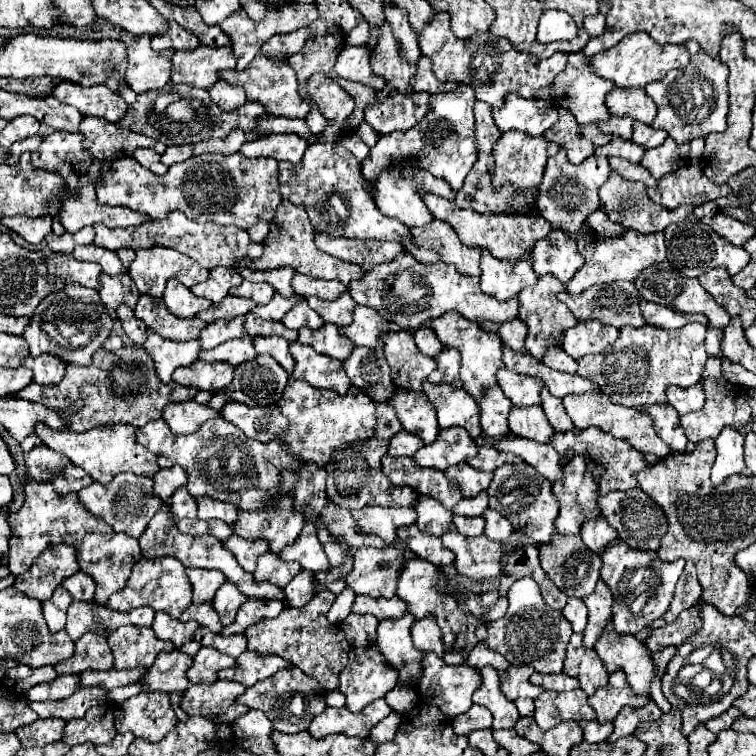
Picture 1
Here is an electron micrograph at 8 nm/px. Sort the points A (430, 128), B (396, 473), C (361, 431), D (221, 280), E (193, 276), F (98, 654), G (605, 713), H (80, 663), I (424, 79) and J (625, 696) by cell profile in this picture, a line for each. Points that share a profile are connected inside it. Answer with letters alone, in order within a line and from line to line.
A
B
C
D
E
F H
G J
I

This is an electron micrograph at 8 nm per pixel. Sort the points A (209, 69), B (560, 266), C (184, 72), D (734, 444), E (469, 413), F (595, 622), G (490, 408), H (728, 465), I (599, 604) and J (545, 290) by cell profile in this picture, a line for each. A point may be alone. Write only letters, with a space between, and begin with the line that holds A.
A C
B
D H
E
F I
G
J

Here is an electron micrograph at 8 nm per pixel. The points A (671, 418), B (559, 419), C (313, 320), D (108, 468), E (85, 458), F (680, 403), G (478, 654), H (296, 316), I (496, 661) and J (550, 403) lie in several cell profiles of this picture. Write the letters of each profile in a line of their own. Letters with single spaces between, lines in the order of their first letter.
A
B J
C H
D E
F
G I

